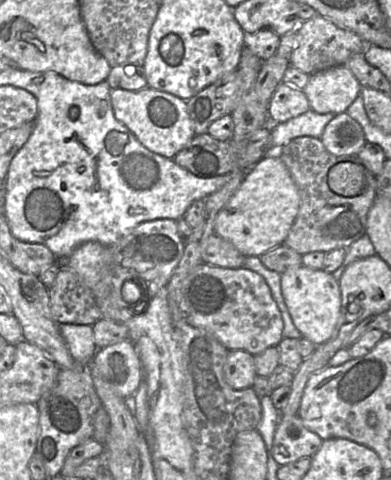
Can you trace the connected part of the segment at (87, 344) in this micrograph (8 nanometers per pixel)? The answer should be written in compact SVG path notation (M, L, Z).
M59 324L59 330L75 362L81 367L87 367L98 350L92 326Z

